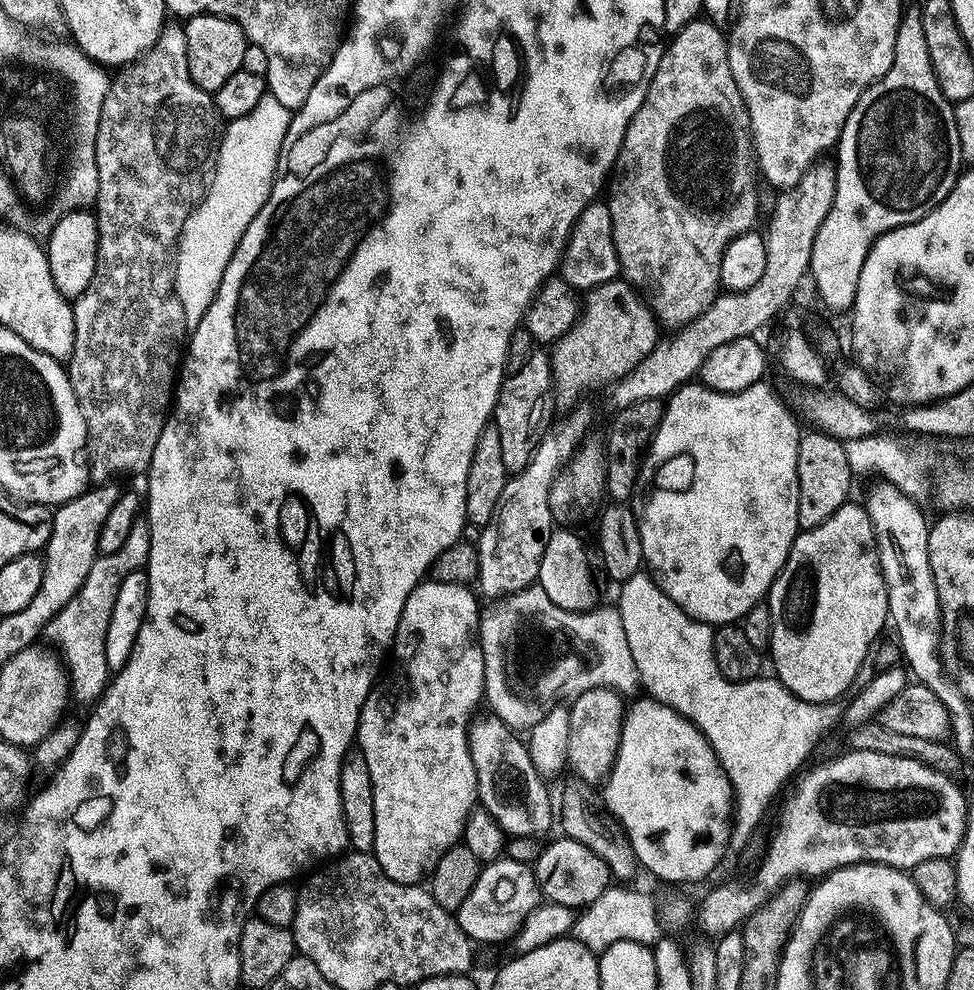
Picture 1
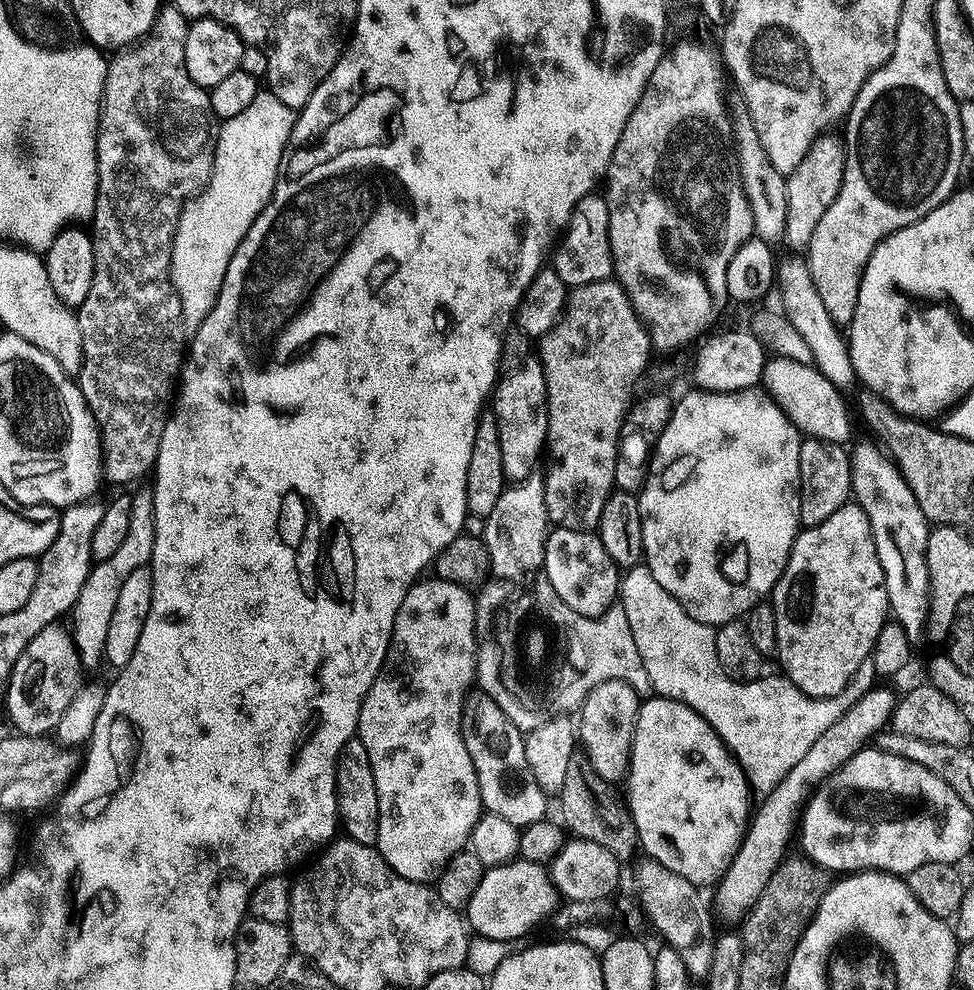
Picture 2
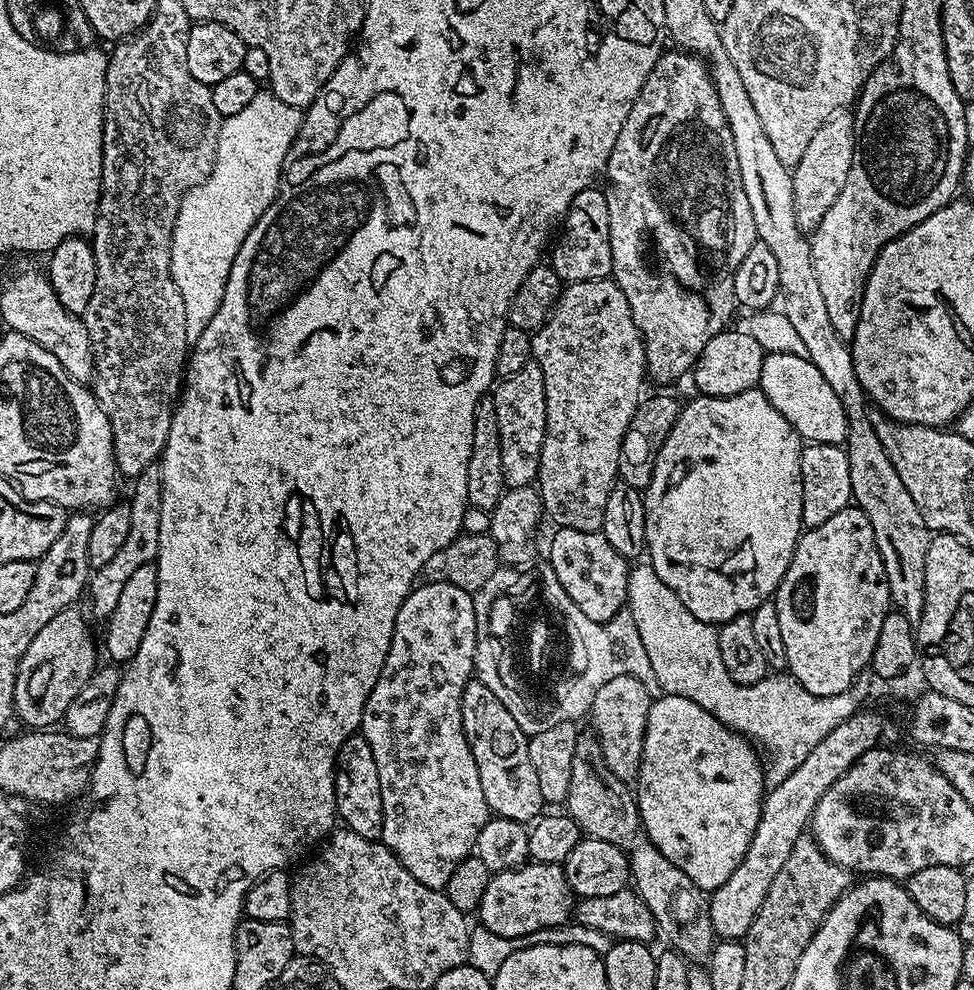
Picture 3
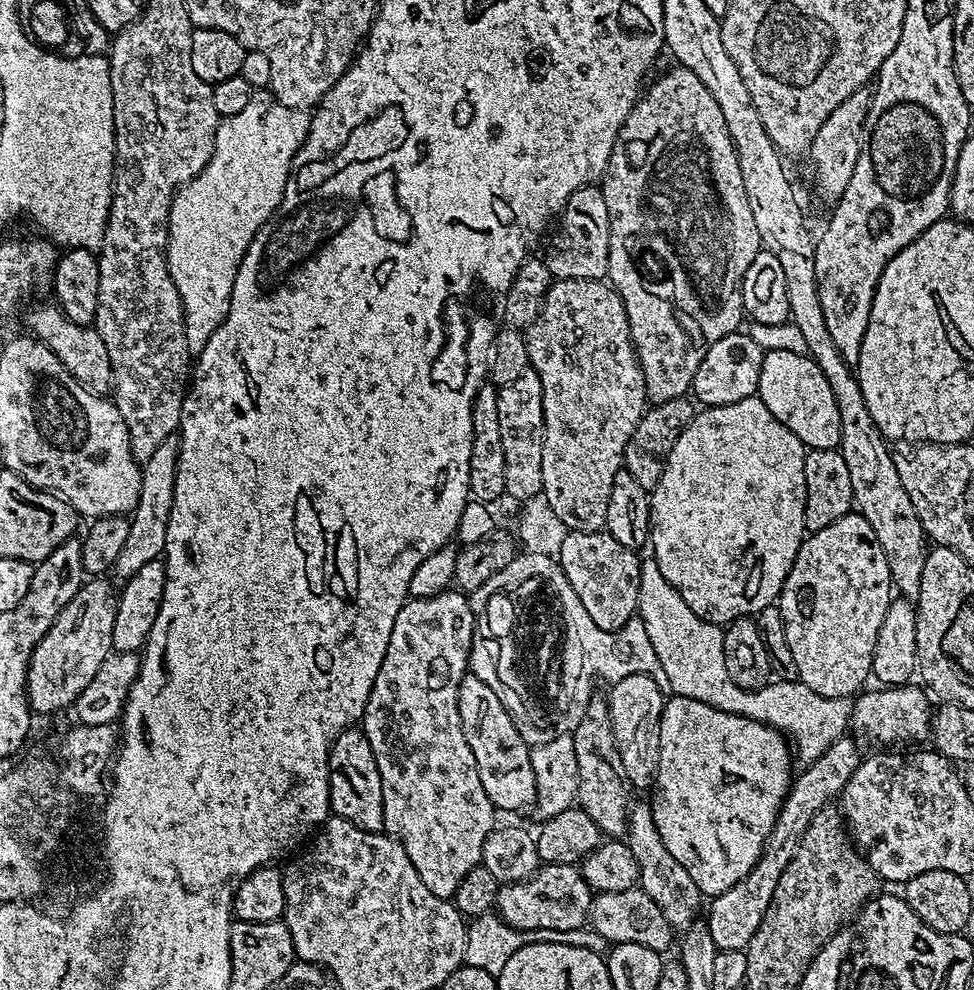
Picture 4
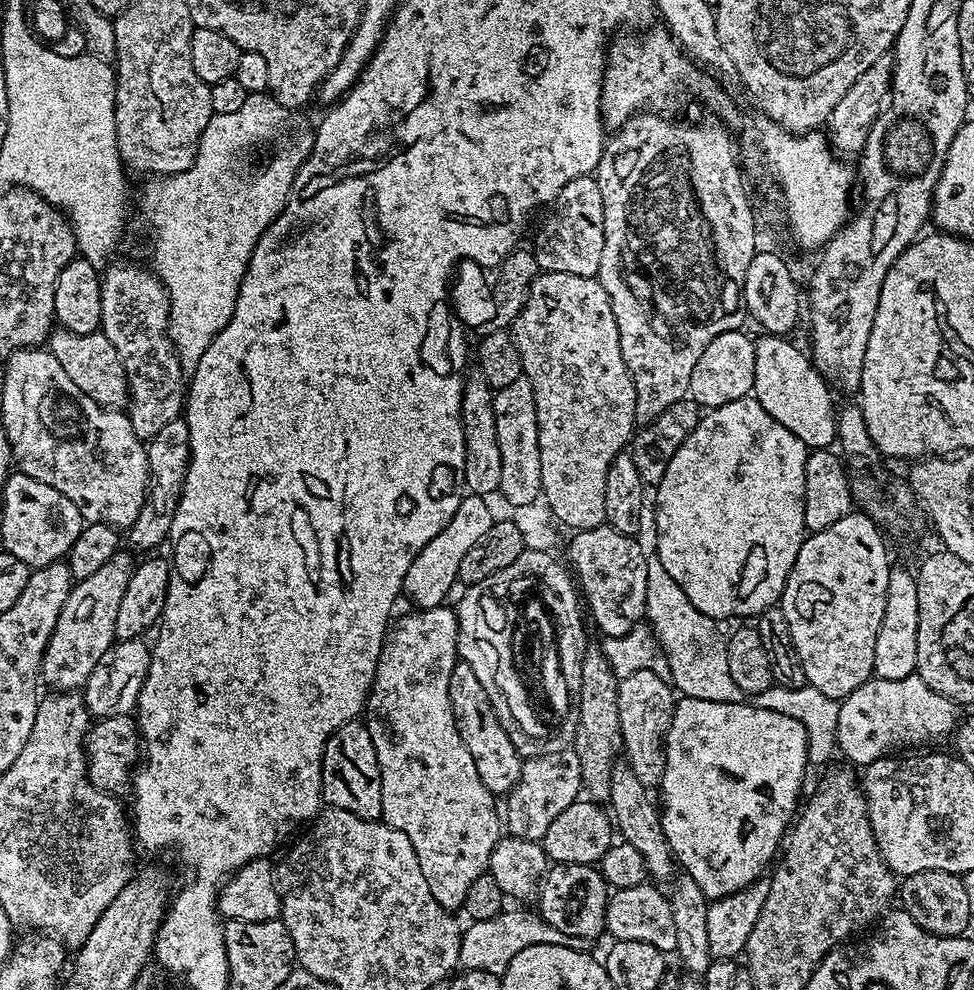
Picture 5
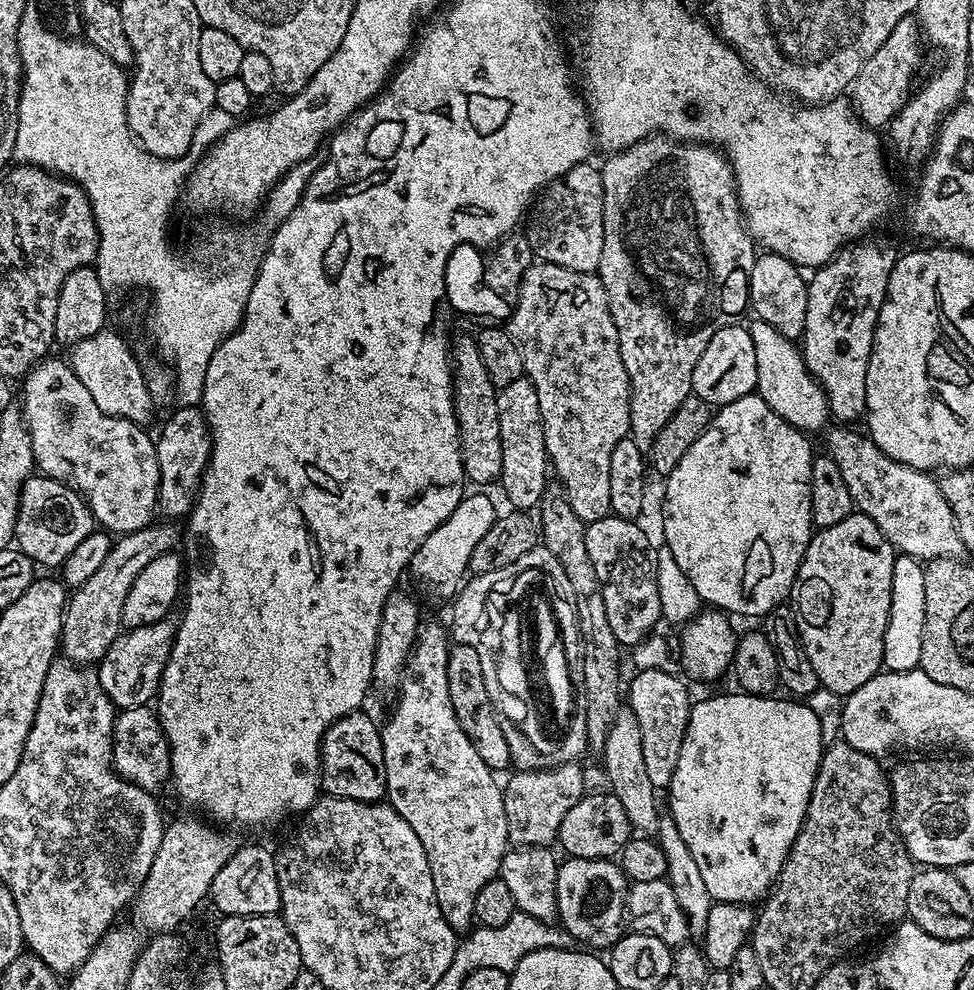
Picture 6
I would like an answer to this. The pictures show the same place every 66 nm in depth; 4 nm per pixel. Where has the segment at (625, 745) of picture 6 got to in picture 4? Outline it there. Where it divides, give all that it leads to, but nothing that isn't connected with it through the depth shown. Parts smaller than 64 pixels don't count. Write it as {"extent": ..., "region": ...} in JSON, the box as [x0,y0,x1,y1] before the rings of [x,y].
{"extent":[626,803,702,930],"region":[[[633,803],[629,807],[626,843],[634,854],[634,862],[638,862],[639,888],[654,900],[674,930],[691,928],[696,920],[696,911],[700,908],[702,893],[694,878],[690,878],[690,874],[686,874],[686,869],[670,854],[670,850],[662,846],[662,834],[658,834],[658,828],[654,826],[651,803]]]}

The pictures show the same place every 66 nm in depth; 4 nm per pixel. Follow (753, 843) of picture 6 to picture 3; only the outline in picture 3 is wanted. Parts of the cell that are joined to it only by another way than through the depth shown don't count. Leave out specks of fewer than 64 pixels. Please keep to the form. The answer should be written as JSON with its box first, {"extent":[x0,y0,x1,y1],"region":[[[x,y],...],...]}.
{"extent":[634,694,766,894],"region":[[[664,694],[651,701],[644,728],[640,772],[634,781],[634,787],[636,787],[634,799],[636,810],[640,814],[642,832],[647,843],[655,846],[670,862],[674,862],[674,866],[678,866],[678,870],[682,870],[682,874],[686,874],[686,878],[690,878],[690,882],[694,882],[705,894],[715,892],[718,886],[722,886],[722,882],[726,882],[726,878],[730,878],[730,874],[734,874],[734,870],[742,862],[742,858],[750,846],[750,838],[754,838],[754,830],[760,821],[760,808],[764,805],[766,795],[766,776],[761,769],[760,772],[756,769],[756,764],[752,761],[751,754],[748,753],[748,744],[749,741],[745,737],[733,732],[722,722],[718,722],[718,718],[714,718],[712,714],[702,710],[702,706],[698,706],[698,702],[690,702],[690,698]]]}

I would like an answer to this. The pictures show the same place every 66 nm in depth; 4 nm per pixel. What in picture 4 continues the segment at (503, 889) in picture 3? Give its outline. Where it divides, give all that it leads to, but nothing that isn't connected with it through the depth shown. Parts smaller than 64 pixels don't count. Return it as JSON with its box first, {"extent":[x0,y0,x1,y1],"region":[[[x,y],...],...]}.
{"extent":[495,864,594,931],"region":[[[544,864],[522,882],[501,885],[495,907],[499,916],[517,930],[568,931],[585,925],[594,894],[579,869],[572,864]]]}

